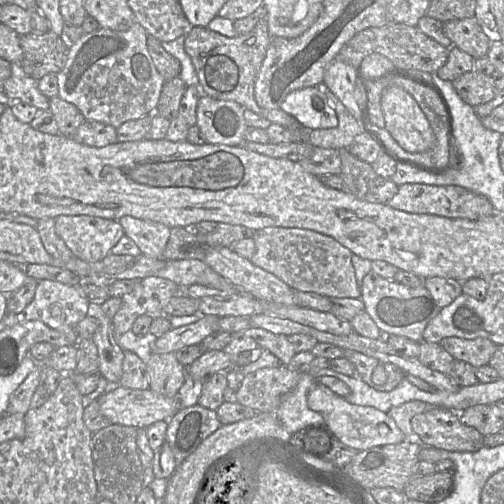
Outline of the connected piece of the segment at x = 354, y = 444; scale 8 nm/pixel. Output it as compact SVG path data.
M318 383L308 394L307 405L323 416L325 424L343 444L358 451L376 446L399 444L407 439L388 413L374 407L352 404L323 384Z

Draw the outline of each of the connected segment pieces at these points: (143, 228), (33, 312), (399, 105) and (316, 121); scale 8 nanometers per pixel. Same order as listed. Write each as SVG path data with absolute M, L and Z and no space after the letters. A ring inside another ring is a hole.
M123 216L119 221L125 235L136 243L141 254L155 259L161 259L163 257L171 234L169 227L132 216Z
M39 280L32 302L17 315L17 323L39 320L59 331L74 329L87 316L89 302L78 286Z
M399 86L387 87L381 96L385 128L407 152L432 148L435 134L415 99Z
M324 85L289 93L280 109L294 117L306 130L334 128L338 125L336 112L328 102Z

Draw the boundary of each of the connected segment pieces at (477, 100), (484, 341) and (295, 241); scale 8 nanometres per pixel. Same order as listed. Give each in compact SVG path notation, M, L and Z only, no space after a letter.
M474 70L462 74L452 84L460 98L472 107L487 103L499 92L491 76Z
M446 337L439 343L454 359L465 361L475 368L489 364L498 346L487 338Z
M268 227L253 233L253 265L275 275L294 291L315 293L328 298L360 298L352 264L353 253L334 238L299 228Z

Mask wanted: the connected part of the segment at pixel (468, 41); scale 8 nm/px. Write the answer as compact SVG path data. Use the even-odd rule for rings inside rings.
M474 17L443 23L443 31L460 50L475 60L487 56L491 41Z

